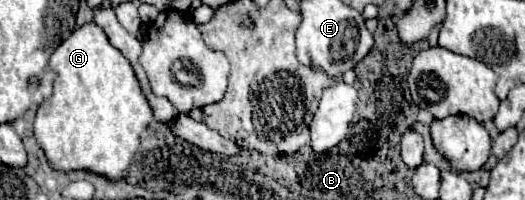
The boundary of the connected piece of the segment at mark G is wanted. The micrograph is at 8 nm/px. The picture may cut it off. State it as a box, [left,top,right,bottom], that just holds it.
[34,23,154,179]

